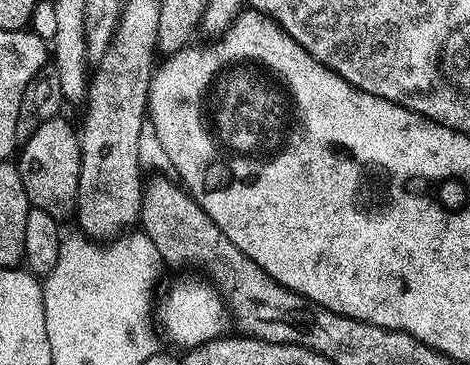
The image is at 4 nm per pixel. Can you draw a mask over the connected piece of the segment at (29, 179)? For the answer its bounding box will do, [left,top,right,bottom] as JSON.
[17,116,81,220]

